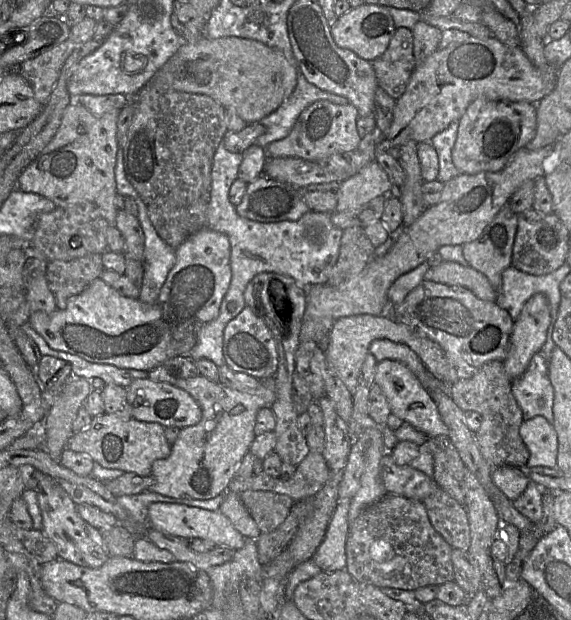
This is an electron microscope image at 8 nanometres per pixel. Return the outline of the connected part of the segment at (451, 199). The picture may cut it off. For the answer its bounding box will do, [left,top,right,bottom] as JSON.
[299,145,552,343]

